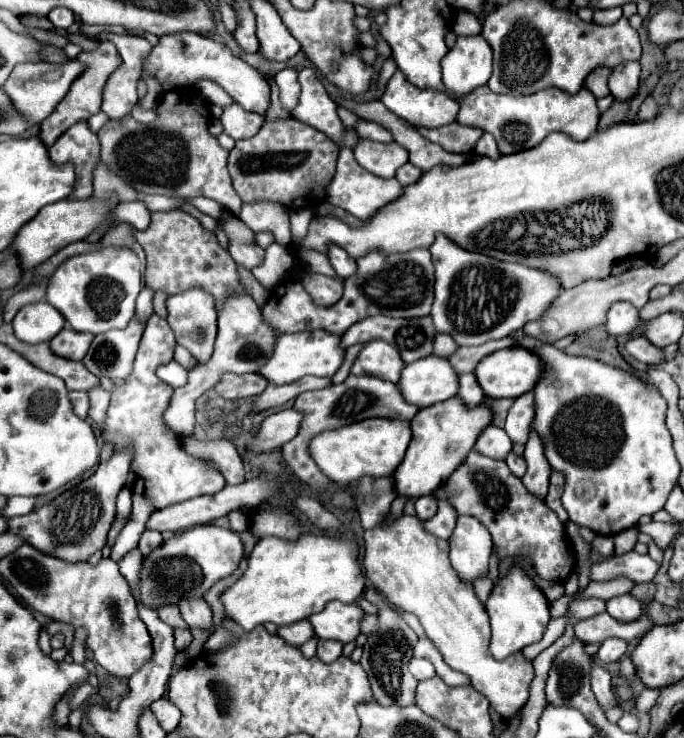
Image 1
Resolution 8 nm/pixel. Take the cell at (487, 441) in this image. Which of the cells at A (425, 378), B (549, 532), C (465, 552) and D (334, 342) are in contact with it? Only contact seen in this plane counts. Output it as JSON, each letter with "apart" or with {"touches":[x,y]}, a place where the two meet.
{"A":"apart","B":{"touches":[488,455]},"C":"apart","D":"apart"}

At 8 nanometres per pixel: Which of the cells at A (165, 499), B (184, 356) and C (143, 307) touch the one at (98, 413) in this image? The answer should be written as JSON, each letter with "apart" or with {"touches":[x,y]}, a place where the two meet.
{"A":{"touches":[105,414]},"B":"apart","C":"apart"}

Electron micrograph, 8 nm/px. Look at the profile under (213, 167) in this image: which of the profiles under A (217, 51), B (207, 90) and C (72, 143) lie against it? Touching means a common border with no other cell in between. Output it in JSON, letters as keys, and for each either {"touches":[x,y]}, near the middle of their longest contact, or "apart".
{"A":{"touches":[184,85]},"B":{"touches":[202,95]},"C":{"touches":[99,146]}}

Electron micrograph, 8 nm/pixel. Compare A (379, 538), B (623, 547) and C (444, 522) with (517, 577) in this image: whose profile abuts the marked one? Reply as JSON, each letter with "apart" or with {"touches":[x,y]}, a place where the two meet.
{"A":{"touches":[491,636]},"B":"apart","C":"apart"}

